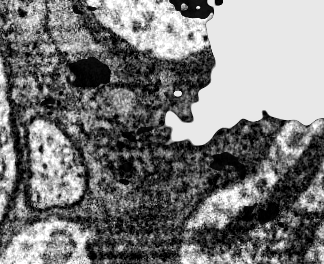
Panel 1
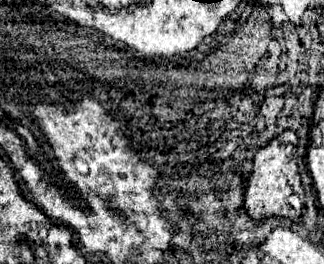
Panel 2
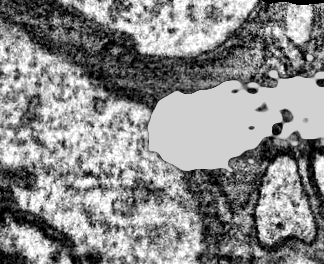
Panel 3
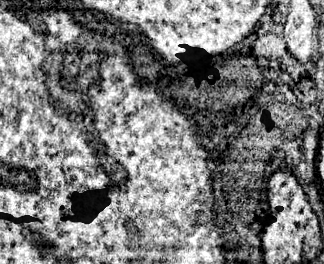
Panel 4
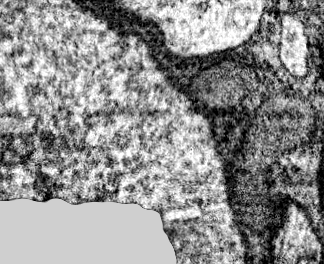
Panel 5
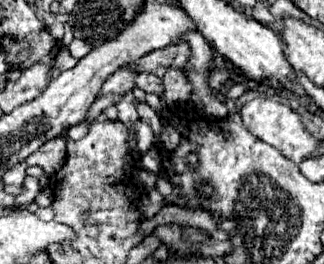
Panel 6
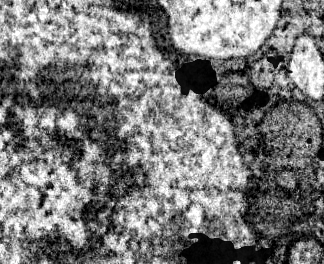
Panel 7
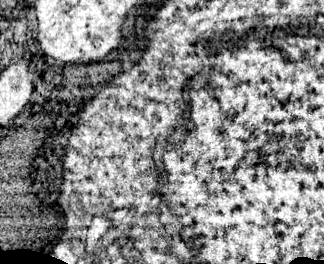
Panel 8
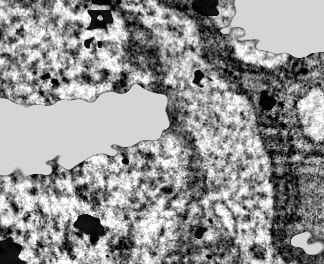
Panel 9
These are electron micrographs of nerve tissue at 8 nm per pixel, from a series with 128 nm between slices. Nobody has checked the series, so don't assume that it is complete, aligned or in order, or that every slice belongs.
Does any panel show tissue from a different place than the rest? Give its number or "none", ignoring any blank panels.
6

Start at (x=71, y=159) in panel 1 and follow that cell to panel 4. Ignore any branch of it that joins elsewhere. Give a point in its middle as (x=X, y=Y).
(x=292, y=238)

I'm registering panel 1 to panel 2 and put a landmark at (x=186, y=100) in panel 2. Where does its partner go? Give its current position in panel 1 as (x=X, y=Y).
(x=137, y=97)

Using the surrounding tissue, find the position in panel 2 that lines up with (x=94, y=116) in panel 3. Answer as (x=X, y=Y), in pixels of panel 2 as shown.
(x=97, y=115)

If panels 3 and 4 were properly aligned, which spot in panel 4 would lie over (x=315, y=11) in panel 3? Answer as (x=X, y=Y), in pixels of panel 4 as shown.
(x=315, y=3)

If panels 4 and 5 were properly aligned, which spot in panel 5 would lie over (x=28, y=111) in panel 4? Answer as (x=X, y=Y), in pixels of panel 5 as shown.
(x=34, y=115)

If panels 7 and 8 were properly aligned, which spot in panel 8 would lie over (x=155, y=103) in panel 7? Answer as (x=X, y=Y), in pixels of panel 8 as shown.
(x=169, y=105)

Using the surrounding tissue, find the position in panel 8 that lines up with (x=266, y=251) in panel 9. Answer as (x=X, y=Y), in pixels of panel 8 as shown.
(x=58, y=251)

